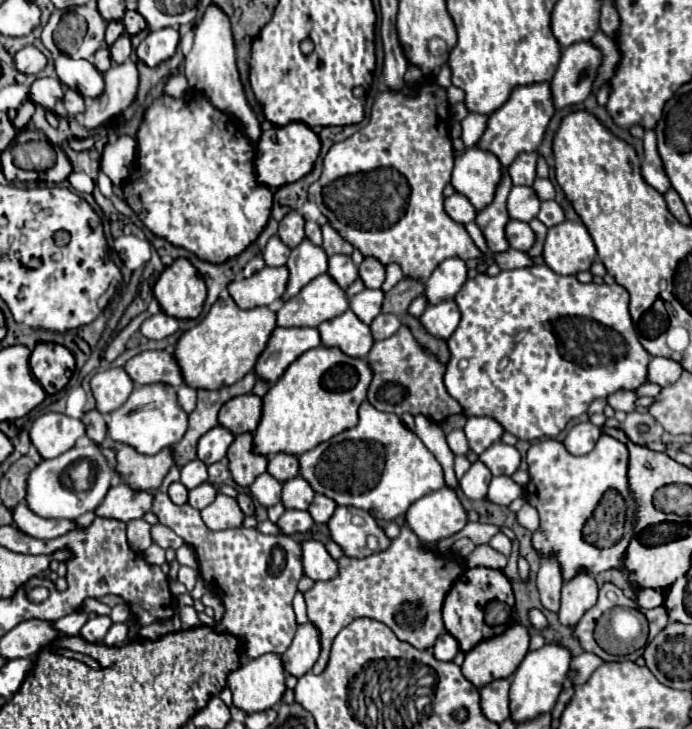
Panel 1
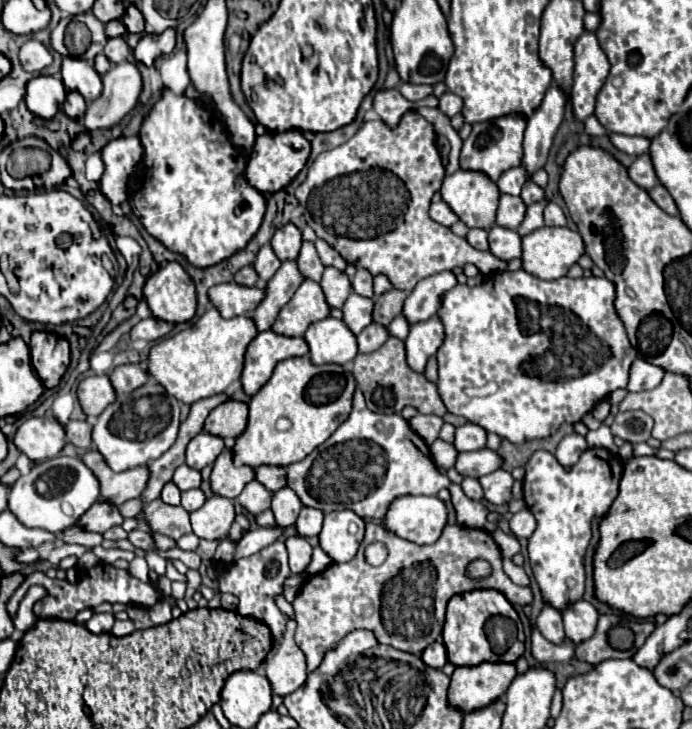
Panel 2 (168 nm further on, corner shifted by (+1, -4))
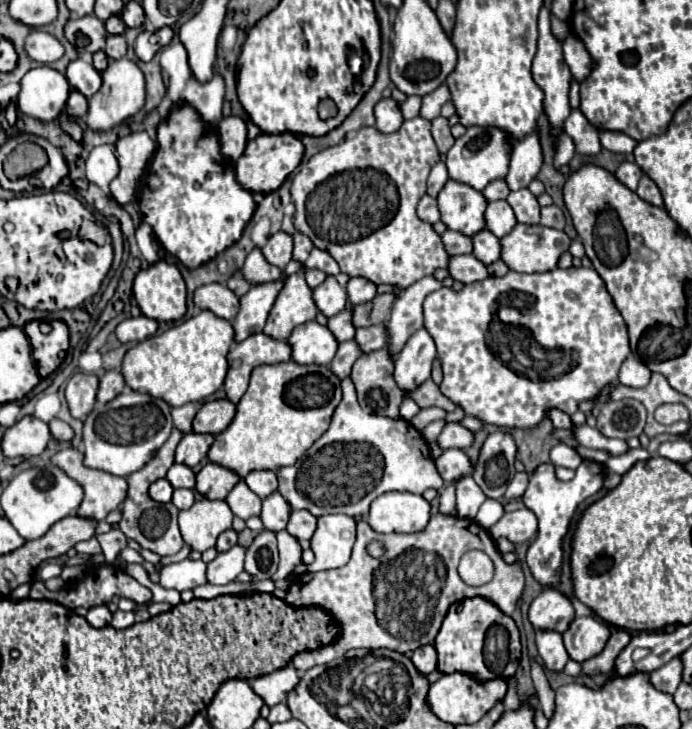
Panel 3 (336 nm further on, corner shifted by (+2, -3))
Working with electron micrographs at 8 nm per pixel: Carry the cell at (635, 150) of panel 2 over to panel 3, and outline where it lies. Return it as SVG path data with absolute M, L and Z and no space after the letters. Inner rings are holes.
M601 131L599 139L601 145L611 153L631 153L637 145L637 141L633 141L629 135L619 131Z

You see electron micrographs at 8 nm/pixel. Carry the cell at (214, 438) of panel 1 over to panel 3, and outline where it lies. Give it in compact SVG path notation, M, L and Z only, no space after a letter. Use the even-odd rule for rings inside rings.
M187 433L181 443L177 445L177 453L175 453L175 463L183 463L187 467L195 467L197 463L201 463L207 453L209 447L213 445L213 435L203 435L203 433Z

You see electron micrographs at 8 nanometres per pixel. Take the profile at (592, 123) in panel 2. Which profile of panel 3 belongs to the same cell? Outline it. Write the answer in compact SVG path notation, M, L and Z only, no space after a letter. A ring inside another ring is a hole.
M562 133L558 138L557 151L554 155L554 167L559 171L562 166L568 165L575 154L575 145L572 139Z

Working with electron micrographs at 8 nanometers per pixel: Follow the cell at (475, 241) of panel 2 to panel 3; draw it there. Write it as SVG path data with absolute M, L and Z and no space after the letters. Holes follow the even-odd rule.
M445 231L443 235L443 243L449 255L463 255L463 253L473 253L473 241L469 235L463 235L459 231Z

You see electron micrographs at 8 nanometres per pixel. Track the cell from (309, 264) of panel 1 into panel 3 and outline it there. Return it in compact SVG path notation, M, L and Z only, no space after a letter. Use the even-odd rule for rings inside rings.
M285 275L277 279L277 283L261 283L253 285L249 293L241 297L241 309L237 317L233 319L235 327L235 341L243 341L253 333L261 333L265 327L265 321L269 317L269 311L279 295L279 291L285 285Z

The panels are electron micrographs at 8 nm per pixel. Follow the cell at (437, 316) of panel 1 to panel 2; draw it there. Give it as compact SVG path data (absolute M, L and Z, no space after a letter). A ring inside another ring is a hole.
M434 316L428 322L412 324L410 334L408 334L404 344L406 344L406 364L408 364L408 368L422 374L428 358L434 356L436 350L442 344L442 322Z

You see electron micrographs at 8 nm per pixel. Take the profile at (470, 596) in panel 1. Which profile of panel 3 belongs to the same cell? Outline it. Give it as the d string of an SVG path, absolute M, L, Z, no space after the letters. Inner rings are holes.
M473 597L473 599L463 599L463 601L453 603L451 609L449 609L449 613L447 613L447 617L443 619L441 631L439 631L437 639L435 639L435 649L437 649L437 655L439 655L437 669L441 673L455 673L455 671L469 673L469 675L473 675L479 681L487 681L487 679L495 677L495 671L491 671L485 665L485 657L483 657L483 639L485 639L487 629L493 623L503 625L511 633L509 639L517 639L519 641L519 631L515 627L515 621L509 615L505 615L489 599Z

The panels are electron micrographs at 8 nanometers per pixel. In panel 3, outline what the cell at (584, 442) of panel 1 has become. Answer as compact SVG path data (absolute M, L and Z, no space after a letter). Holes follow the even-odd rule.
M557 443L551 449L551 463L557 467L569 467L569 469L577 469L581 463L581 455L567 443Z

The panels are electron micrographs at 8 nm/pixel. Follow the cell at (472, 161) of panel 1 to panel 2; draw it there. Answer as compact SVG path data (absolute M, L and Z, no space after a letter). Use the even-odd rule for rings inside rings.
M458 170L446 176L440 188L442 200L468 228L488 230L496 220L498 186L480 172Z

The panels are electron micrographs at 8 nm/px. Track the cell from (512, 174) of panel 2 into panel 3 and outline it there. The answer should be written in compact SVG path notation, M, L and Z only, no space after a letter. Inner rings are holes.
M497 179L493 183L489 183L485 189L483 189L483 195L489 199L489 201L497 201L497 199L507 199L509 195L509 185L505 183L505 179Z

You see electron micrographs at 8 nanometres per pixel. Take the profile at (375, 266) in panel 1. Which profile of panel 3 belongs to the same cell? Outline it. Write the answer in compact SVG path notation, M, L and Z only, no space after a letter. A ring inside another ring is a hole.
M351 277L347 283L347 295L353 305L359 305L359 303L371 301L377 295L377 291L375 291L375 285L369 283L369 279Z

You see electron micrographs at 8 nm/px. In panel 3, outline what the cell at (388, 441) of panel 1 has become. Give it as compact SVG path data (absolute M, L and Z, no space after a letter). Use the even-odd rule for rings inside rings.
M351 377L341 381L343 399L335 409L331 427L313 443L307 455L291 467L281 467L279 493L293 509L307 509L315 517L345 513L355 519L369 513L373 499L387 491L421 495L425 489L441 489L443 479L431 457L425 437L405 419L369 415L359 407Z

